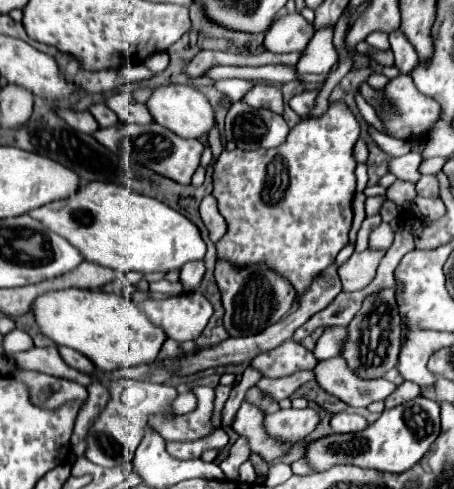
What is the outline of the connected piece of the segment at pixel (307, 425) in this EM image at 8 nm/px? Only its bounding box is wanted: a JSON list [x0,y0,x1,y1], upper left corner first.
[266,408,320,442]

